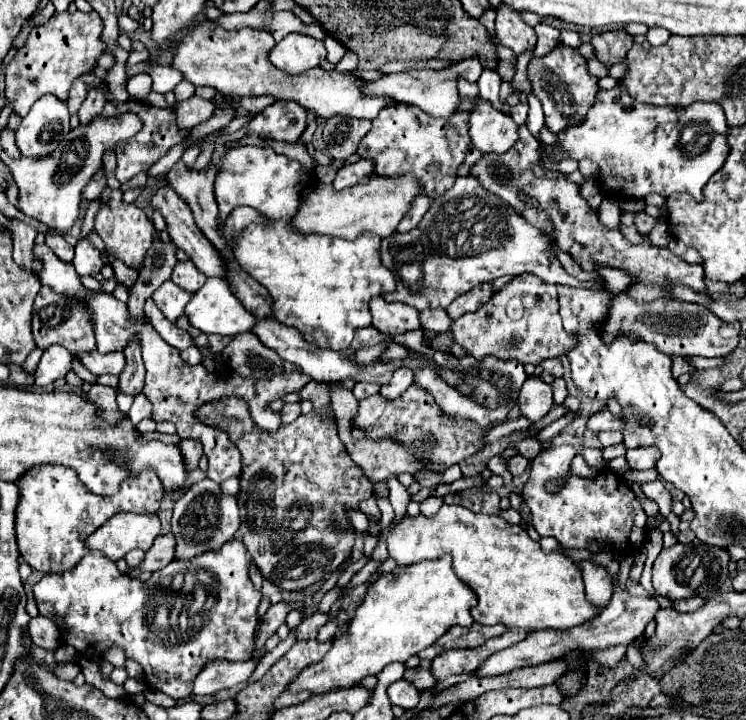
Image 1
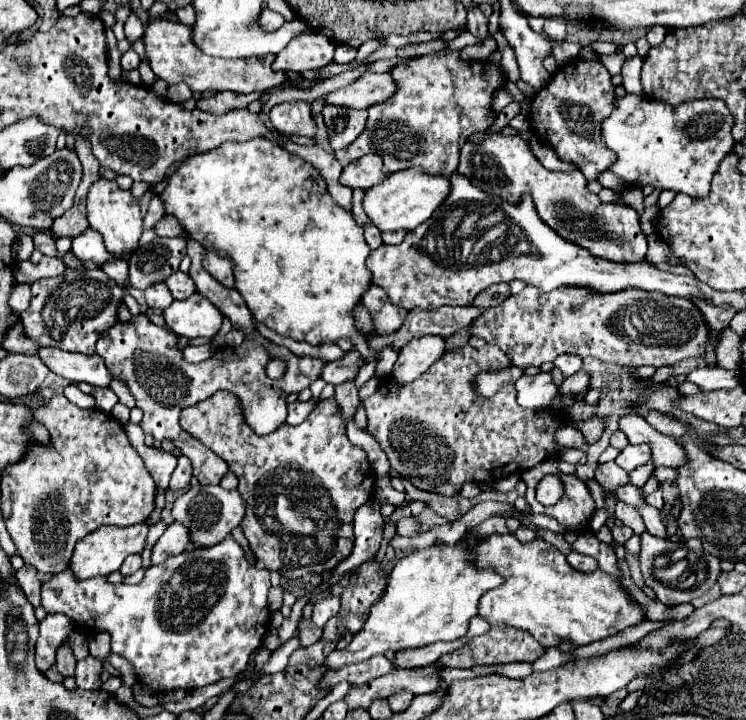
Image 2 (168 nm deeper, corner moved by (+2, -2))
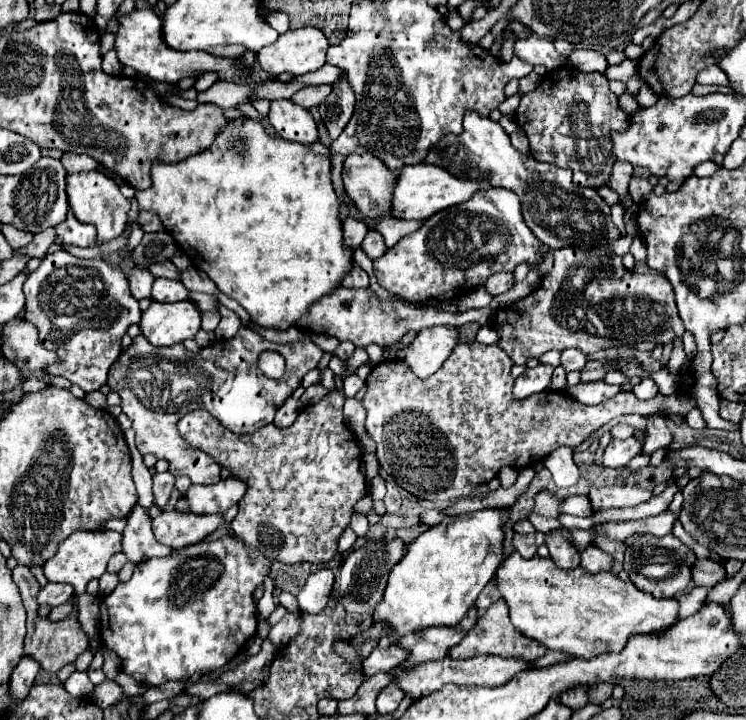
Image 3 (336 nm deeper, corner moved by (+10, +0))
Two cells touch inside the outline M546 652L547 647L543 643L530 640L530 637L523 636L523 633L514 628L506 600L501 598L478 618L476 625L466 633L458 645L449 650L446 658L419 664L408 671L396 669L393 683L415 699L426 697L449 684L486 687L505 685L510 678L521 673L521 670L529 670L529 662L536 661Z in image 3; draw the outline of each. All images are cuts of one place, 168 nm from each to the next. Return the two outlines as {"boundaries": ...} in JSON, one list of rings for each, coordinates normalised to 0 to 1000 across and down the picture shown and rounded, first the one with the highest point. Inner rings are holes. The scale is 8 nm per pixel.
{"boundaries":[[[[672,831],[658,840],[649,854],[641,858],[638,868],[625,879],[619,890],[602,903],[601,911],[614,917],[635,911],[693,913],[712,919],[729,911],[732,906],[733,899],[728,893],[710,889],[710,885],[701,883],[701,879],[696,879],[694,874],[689,872],[689,867],[684,861],[678,833]]],[[[599,911],[587,918],[576,918],[555,926],[551,931],[540,932],[531,929],[529,943],[527,949],[548,963],[556,971],[571,968],[576,963],[592,957],[595,951],[609,950],[614,953],[637,951],[661,954],[677,951],[684,942],[698,935],[698,931],[709,931],[710,921],[693,913],[672,913],[672,911],[635,911],[627,915],[614,917]]]]}

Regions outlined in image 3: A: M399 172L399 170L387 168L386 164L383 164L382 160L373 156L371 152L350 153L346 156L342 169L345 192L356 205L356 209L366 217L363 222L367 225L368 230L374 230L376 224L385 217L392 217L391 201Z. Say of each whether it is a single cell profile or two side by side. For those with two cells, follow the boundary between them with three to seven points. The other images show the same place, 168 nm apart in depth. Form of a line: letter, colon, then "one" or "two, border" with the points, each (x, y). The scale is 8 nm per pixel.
A: one

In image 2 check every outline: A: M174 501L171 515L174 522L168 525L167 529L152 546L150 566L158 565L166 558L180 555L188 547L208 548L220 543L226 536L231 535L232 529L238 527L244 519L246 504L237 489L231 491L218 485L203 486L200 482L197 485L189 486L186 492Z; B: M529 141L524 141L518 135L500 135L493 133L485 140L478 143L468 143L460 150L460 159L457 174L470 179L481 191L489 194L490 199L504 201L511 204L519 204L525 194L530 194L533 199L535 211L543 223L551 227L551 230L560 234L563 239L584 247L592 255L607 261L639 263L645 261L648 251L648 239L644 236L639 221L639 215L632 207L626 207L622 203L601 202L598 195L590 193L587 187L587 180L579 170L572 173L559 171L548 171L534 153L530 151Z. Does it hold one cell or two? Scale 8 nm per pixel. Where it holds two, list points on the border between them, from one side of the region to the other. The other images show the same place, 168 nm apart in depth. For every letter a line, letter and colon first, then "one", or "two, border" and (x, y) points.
A: two, border (174, 521), (181, 522), (187, 528), (190, 546)
B: one

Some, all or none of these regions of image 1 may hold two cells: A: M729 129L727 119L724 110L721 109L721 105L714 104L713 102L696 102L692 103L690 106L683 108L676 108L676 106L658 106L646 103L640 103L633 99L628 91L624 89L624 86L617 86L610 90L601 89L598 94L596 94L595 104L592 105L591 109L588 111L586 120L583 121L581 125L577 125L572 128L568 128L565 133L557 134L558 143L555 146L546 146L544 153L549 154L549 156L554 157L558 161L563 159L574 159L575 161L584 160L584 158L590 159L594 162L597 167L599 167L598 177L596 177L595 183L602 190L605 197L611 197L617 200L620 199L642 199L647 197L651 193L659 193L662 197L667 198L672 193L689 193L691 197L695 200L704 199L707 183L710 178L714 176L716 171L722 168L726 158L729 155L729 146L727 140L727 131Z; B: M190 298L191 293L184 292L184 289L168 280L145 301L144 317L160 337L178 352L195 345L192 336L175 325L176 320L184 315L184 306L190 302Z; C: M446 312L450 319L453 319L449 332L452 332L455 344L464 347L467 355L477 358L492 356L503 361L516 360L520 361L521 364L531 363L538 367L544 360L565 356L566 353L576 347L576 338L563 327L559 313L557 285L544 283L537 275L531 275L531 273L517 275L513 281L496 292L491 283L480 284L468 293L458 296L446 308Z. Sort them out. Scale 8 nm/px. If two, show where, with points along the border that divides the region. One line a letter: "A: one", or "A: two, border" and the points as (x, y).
A: one
B: two, border (151, 297), (157, 308), (174, 323)
C: two, border (495, 292), (486, 304), (476, 310), (465, 312), (453, 320)

